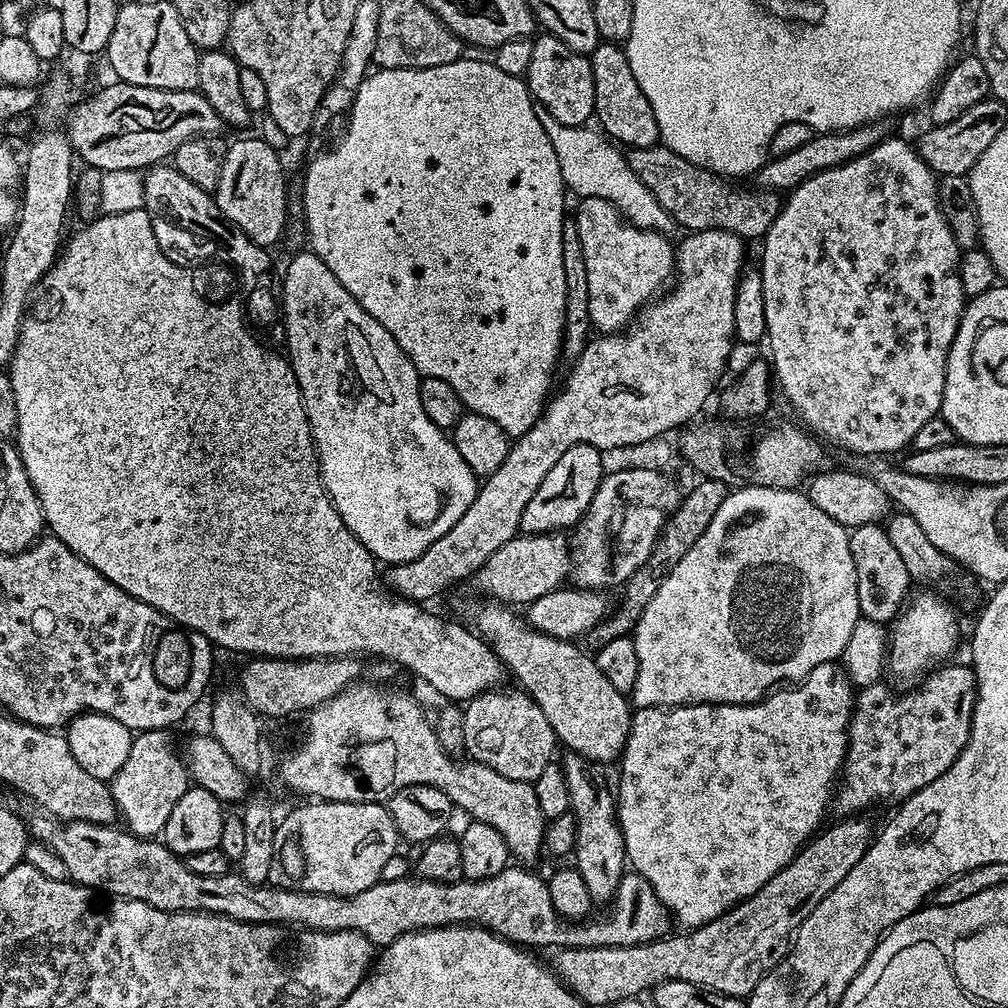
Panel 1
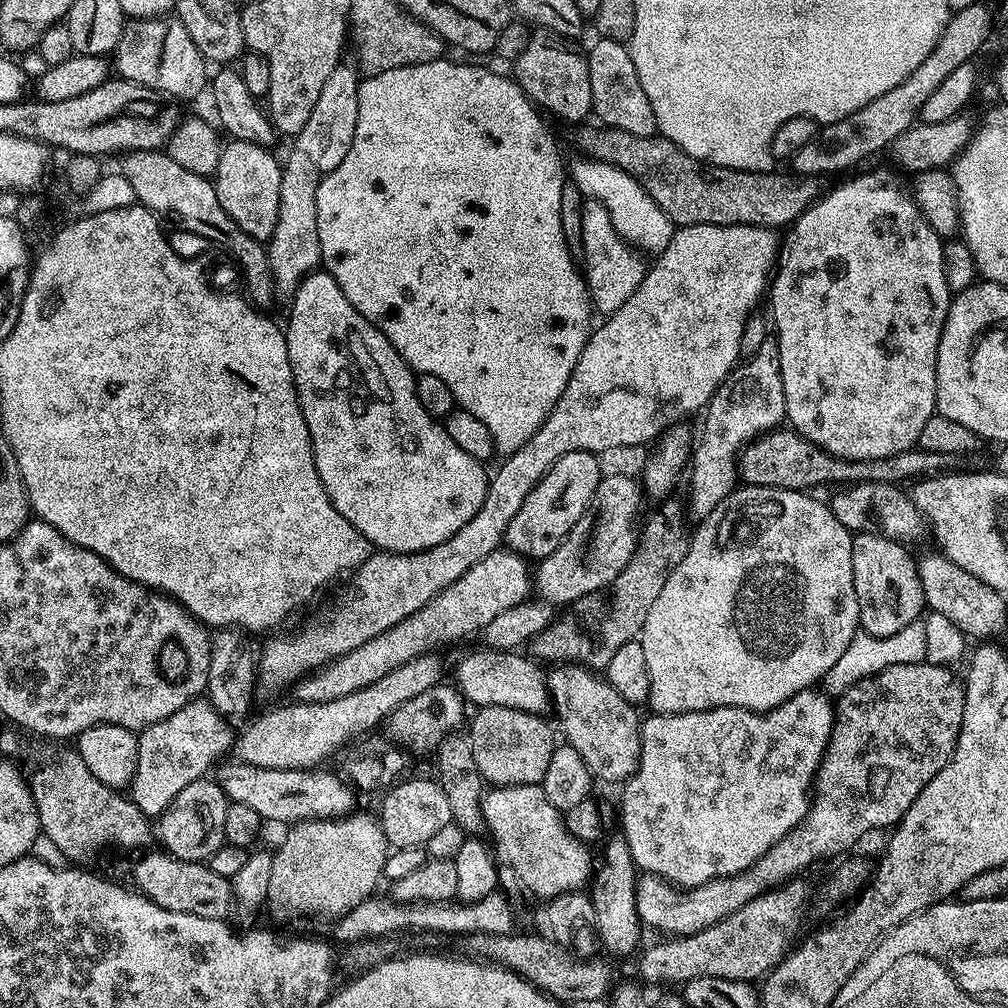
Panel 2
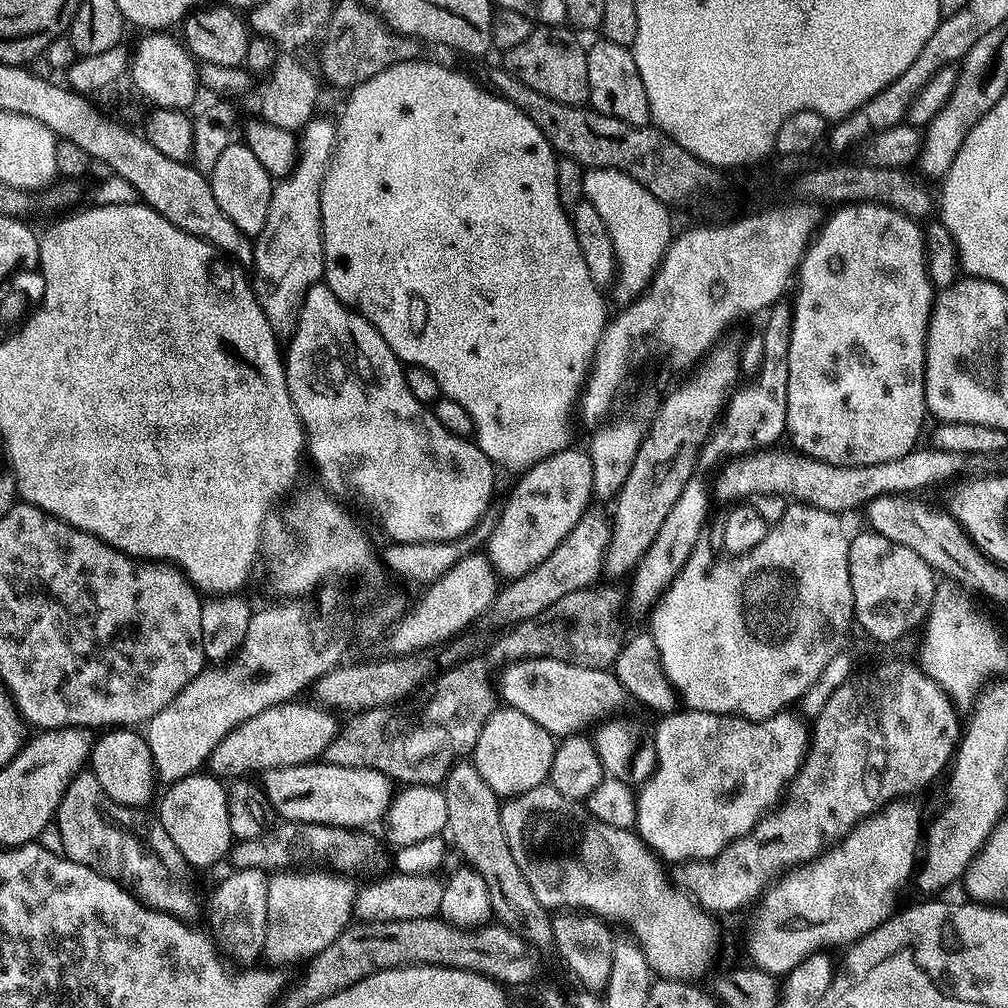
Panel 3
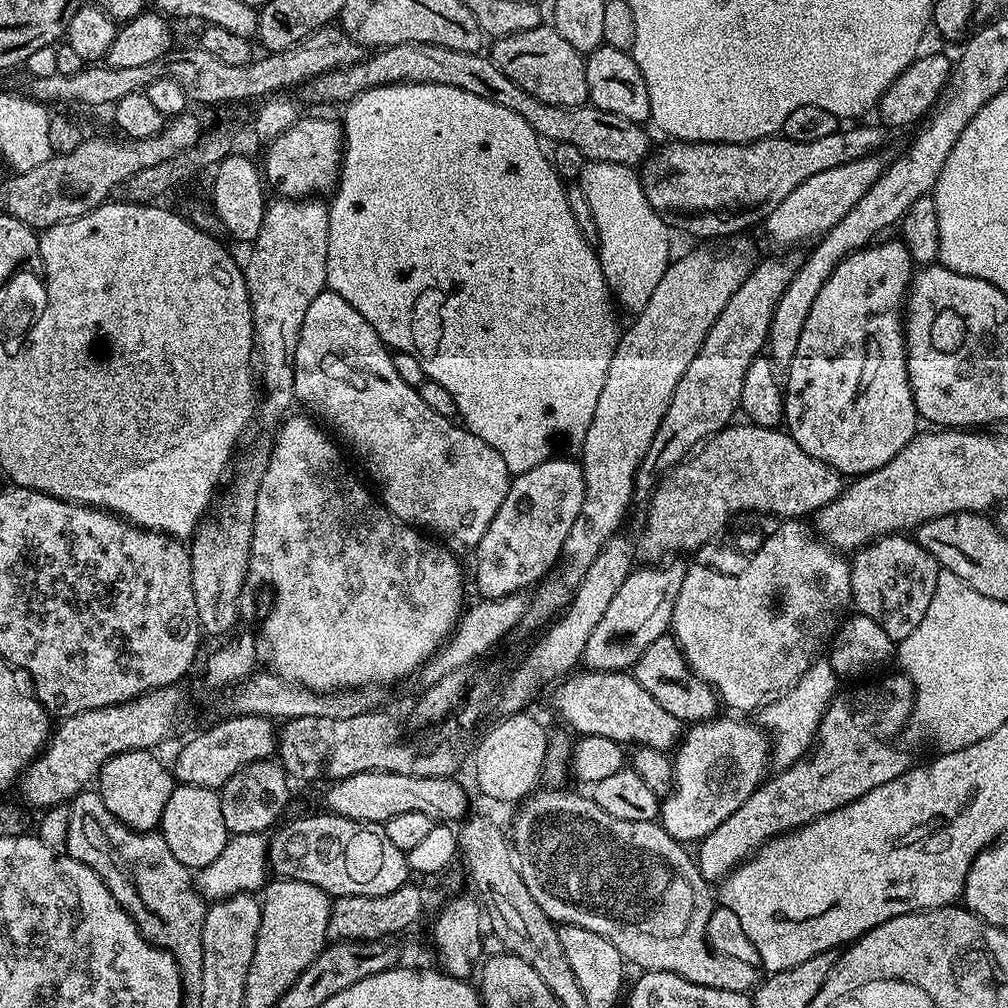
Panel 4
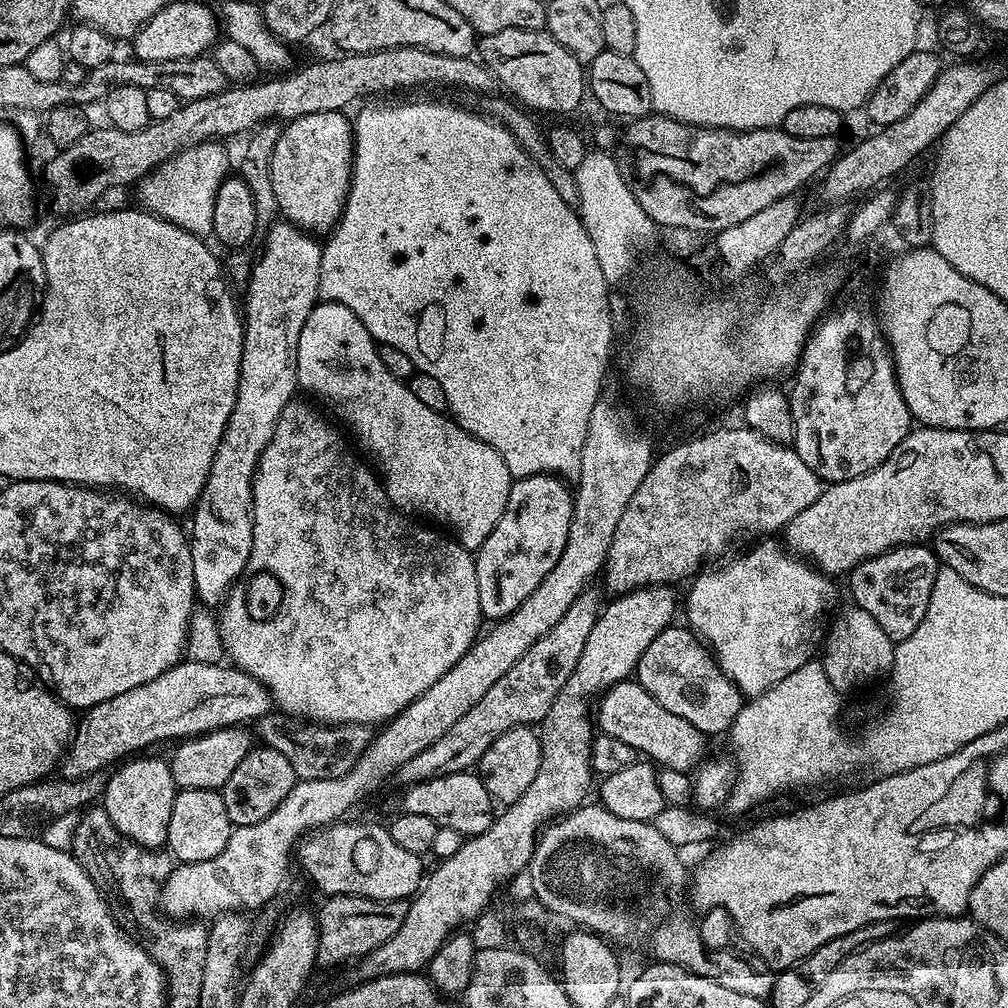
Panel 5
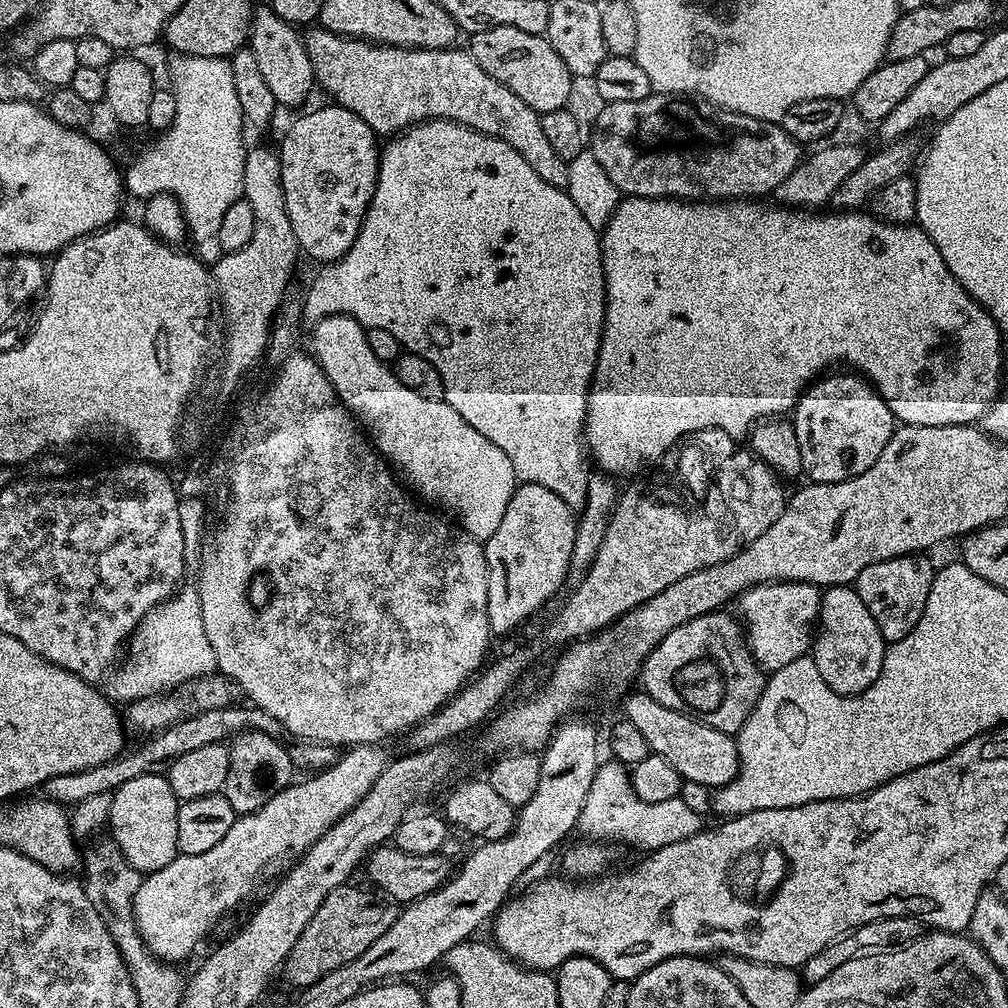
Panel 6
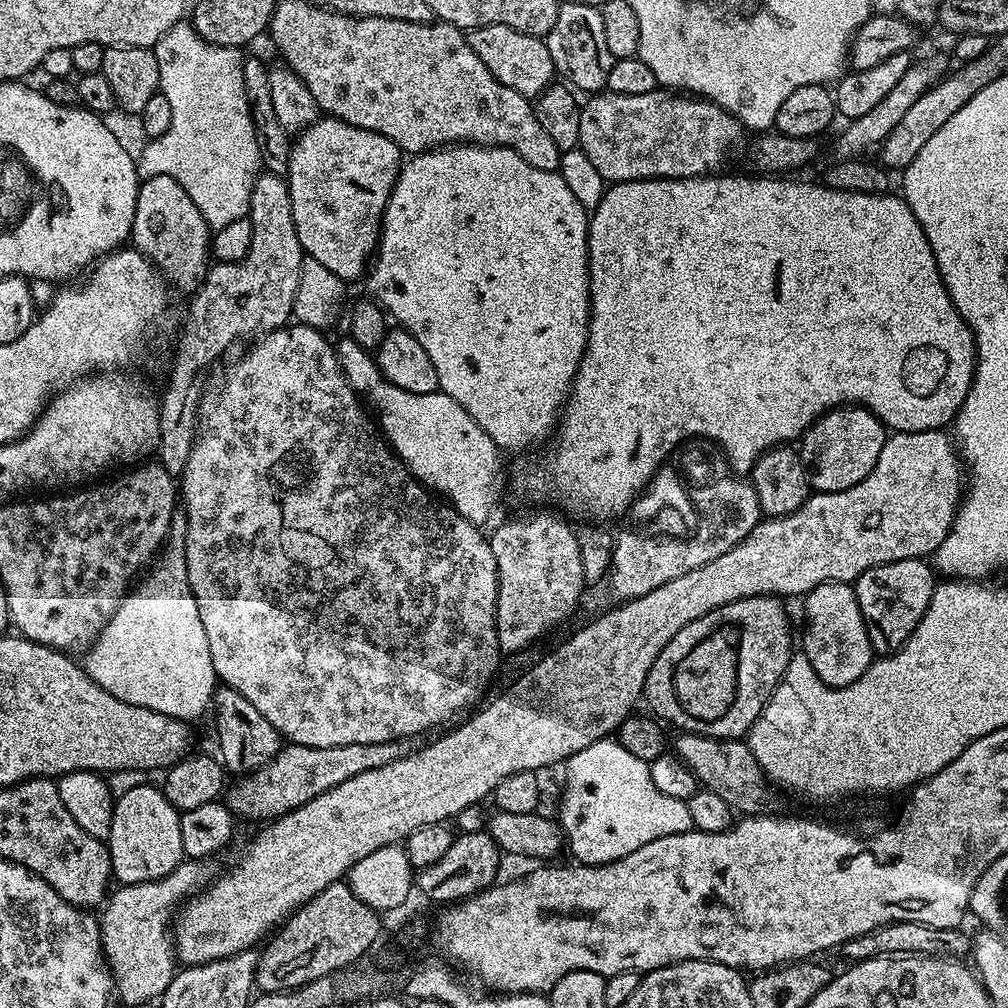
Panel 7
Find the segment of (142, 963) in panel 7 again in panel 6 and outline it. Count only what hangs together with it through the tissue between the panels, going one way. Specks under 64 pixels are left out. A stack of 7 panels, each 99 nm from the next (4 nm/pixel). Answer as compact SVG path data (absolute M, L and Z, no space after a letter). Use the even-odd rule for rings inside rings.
M357 744L349 747L345 752L348 753L346 753L345 756L343 753L331 768L325 768L323 772L309 775L307 777L309 780L304 780L301 784L292 782L288 787L281 789L278 794L274 794L274 798L270 798L270 802L266 802L266 806L262 806L258 810L254 810L245 816L237 816L234 826L230 826L230 831L223 836L222 842L218 842L218 846L214 846L210 850L205 850L203 854L194 854L193 856L178 854L170 863L166 866L162 866L162 870L149 872L141 879L140 885L138 886L138 894L132 903L136 911L136 925L140 931L140 937L144 939L144 945L147 946L157 958L165 962L181 962L180 960L186 959L187 956L195 950L196 943L198 943L199 940L227 914L227 912L234 911L235 908L255 890L256 883L263 878L264 871L266 871L267 868L274 867L279 860L286 859L291 852L296 852L295 854L307 852L308 847L313 844L331 824L338 822L338 818L345 816L347 812L368 793L370 786L374 786L374 782L378 782L378 774L382 774L382 770L386 770L386 766L390 759L390 753L380 744Z

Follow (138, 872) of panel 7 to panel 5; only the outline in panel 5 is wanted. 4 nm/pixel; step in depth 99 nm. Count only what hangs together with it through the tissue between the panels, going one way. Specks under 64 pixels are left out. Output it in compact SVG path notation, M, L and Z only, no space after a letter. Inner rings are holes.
M140 754L121 763L115 769L117 772L108 776L102 807L110 822L114 822L123 836L143 848L160 850L168 843L170 810L174 810L174 798L178 789L172 777L171 763L167 759L159 760L156 756L148 755L152 754Z

